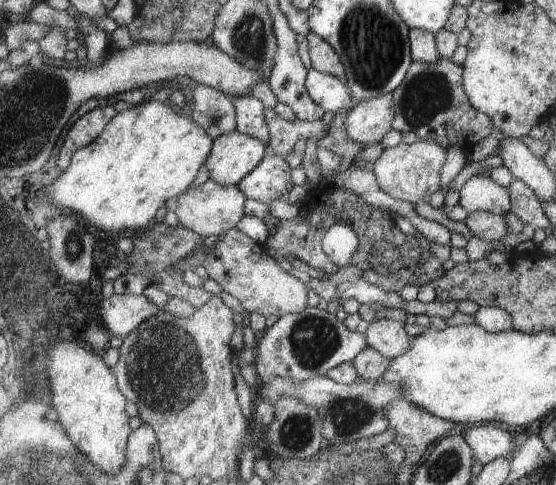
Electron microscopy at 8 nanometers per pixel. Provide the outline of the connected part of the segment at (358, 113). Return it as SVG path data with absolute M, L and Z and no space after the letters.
M392 94L358 103L346 116L347 135L365 145L381 143L393 129L396 117Z

